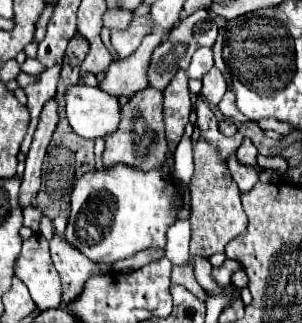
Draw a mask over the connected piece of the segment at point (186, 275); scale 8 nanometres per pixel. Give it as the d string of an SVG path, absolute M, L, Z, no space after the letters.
M189 265L189 267L173 267L171 283L179 283L179 285L187 287L193 295L197 295L203 301L207 299L207 291L197 283L197 279L193 275L193 265Z

